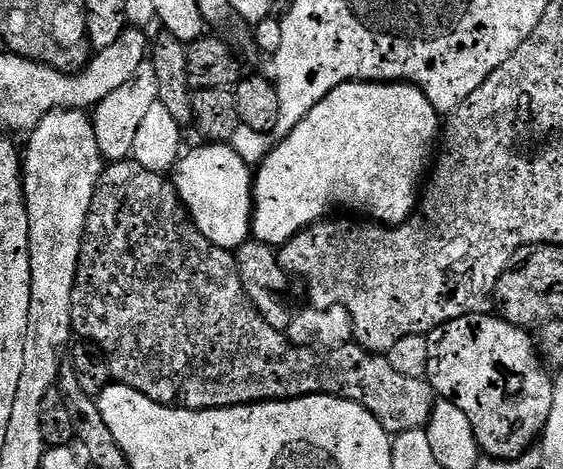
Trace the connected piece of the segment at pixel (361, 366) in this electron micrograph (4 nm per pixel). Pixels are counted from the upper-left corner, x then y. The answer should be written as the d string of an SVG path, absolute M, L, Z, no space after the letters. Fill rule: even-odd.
M133 158L116 160L107 163L98 179L98 185L92 198L90 213L86 219L86 238L82 241L82 253L78 259L78 273L72 290L72 322L74 332L83 341L97 344L106 356L110 367L111 377L117 383L128 386L132 390L140 390L152 402L168 404L171 408L231 408L241 404L264 404L268 400L295 400L301 396L335 396L341 400L351 400L364 406L374 415L376 422L384 426L384 430L391 434L425 429L430 423L430 415L436 403L436 393L425 378L408 378L404 374L396 374L392 370L389 359L385 355L366 351L358 343L342 344L339 348L329 350L315 350L312 348L298 348L285 332L278 332L252 306L248 294L244 290L244 282L238 273L238 262L235 253L229 248L216 246L194 225L173 183L163 173L153 172L140 166Z

